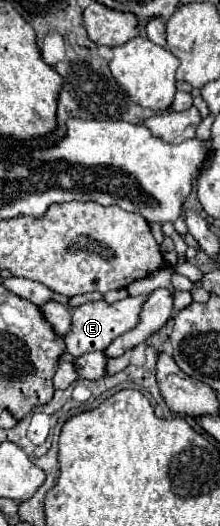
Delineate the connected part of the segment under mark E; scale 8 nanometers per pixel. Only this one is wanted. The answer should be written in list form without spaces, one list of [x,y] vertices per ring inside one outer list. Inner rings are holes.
[[[138,295],[138,297],[126,297],[112,305],[108,305],[106,301],[96,301],[96,303],[74,307],[72,309],[72,329],[64,335],[66,351],[72,353],[74,357],[86,355],[90,351],[104,351],[110,345],[110,341],[114,341],[116,337],[120,337],[122,333],[138,325],[138,317],[142,313],[144,303],[146,303],[146,295]]]

